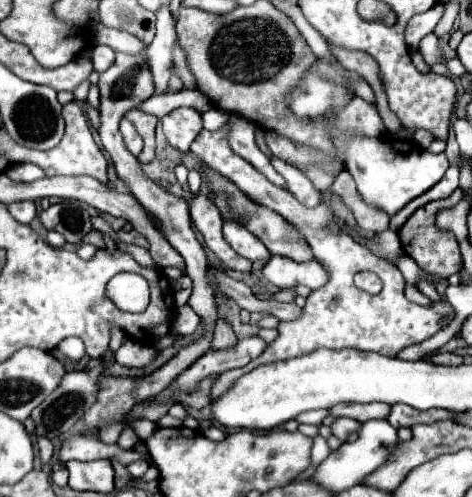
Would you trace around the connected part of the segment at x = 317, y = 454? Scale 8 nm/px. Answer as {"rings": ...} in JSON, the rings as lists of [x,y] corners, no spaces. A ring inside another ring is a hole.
{"rings":[[[315,436],[313,441],[315,441],[315,444],[311,450],[311,466],[319,466],[319,462],[321,462],[323,458],[327,458],[327,454],[329,454],[331,450],[329,450],[329,446],[327,446],[327,440],[325,440],[325,438]]]}

